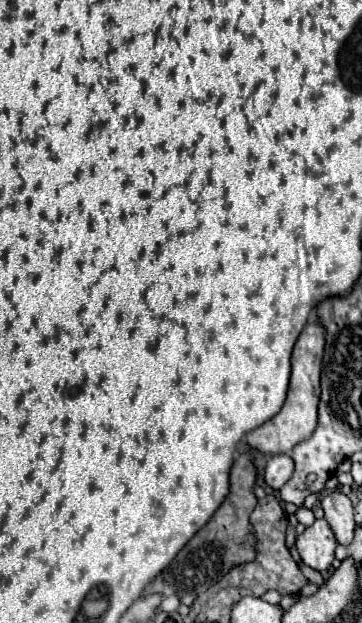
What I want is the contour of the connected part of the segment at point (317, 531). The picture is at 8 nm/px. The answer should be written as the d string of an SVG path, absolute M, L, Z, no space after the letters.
M324 518L317 519L301 535L297 535L295 547L305 565L325 573L335 557L337 540Z

